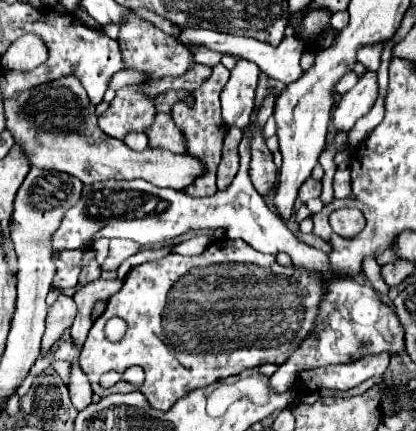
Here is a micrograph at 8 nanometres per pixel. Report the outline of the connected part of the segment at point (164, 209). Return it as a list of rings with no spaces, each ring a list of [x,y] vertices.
[[[273,94],[263,98],[263,104],[255,112],[255,122],[245,130],[239,142],[239,172],[231,186],[209,198],[189,198],[171,188],[157,188],[147,180],[107,180],[83,188],[81,200],[65,214],[59,230],[53,234],[53,250],[85,250],[89,244],[101,236],[105,238],[129,238],[141,246],[163,242],[181,236],[189,230],[199,228],[227,228],[227,238],[241,238],[259,252],[277,254],[287,252],[299,268],[309,268],[313,272],[329,272],[325,252],[315,250],[299,242],[293,232],[283,224],[283,220],[273,214],[263,198],[253,188],[249,178],[249,144],[253,136],[265,126],[269,116],[273,116],[275,98]]]

